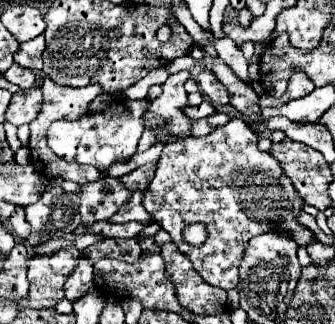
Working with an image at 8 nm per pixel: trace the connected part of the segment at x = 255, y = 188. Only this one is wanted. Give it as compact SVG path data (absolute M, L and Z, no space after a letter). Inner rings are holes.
M231 118L227 124L217 126L207 136L201 138L189 136L189 140L167 144L165 150L161 152L155 178L151 180L149 190L145 192L143 198L143 208L161 224L163 230L169 232L177 248L189 256L199 276L207 284L223 290L231 290L237 286L239 282L237 266L249 238L281 228L289 232L299 246L307 246L313 240L313 234L295 222L295 212L301 212L303 200L297 196L291 182L285 178L279 162L269 152L261 152L257 148L257 140L259 140L257 134L251 130L247 122L243 122L241 118ZM193 222L201 222L207 228L207 240L199 248L189 246L183 240L183 228Z

